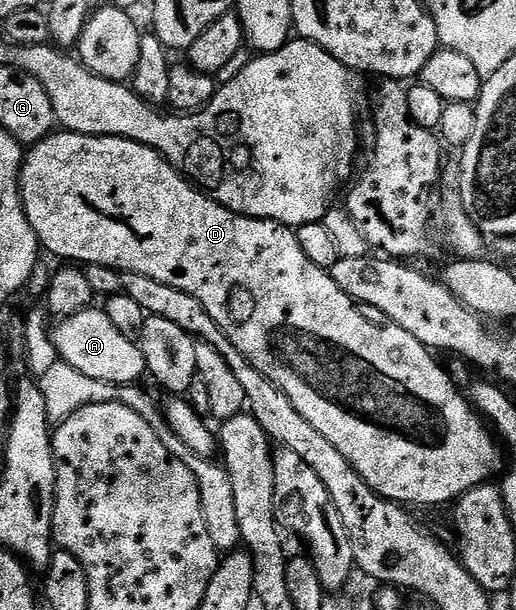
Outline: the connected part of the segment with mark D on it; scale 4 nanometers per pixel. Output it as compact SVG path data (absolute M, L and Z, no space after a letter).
M52 132L44 141L38 141L26 150L23 170L19 176L19 194L23 200L25 215L40 246L46 252L48 249L53 256L64 257L67 260L64 262L67 263L104 265L127 273L149 275L151 279L169 283L169 287L177 287L193 295L193 299L197 299L205 307L205 311L213 315L219 329L233 343L233 347L237 347L237 351L241 351L241 355L245 355L245 359L249 359L253 367L273 379L273 383L277 383L277 387L281 387L285 395L289 395L289 403L293 403L293 407L297 407L297 411L301 411L301 415L305 415L305 419L309 419L309 423L313 423L313 427L317 427L317 431L321 431L321 435L325 435L325 439L329 439L329 443L333 443L333 447L337 447L337 451L341 451L341 455L349 459L363 482L386 501L398 501L404 507L443 505L446 501L454 503L465 491L484 484L490 478L487 476L494 471L495 464L499 461L500 446L497 444L496 434L489 428L488 422L476 412L470 400L464 394L463 397L459 394L450 375L435 362L436 354L417 343L417 339L413 339L409 331L401 331L401 327L381 315L381 311L368 309L345 295L345 291L341 291L337 283L333 283L328 270L305 259L305 251L301 251L301 243L297 243L294 228L279 225L275 221L261 221L257 217L244 217L242 213L227 209L214 196L196 188L158 151L124 137L90 137L84 133Z

